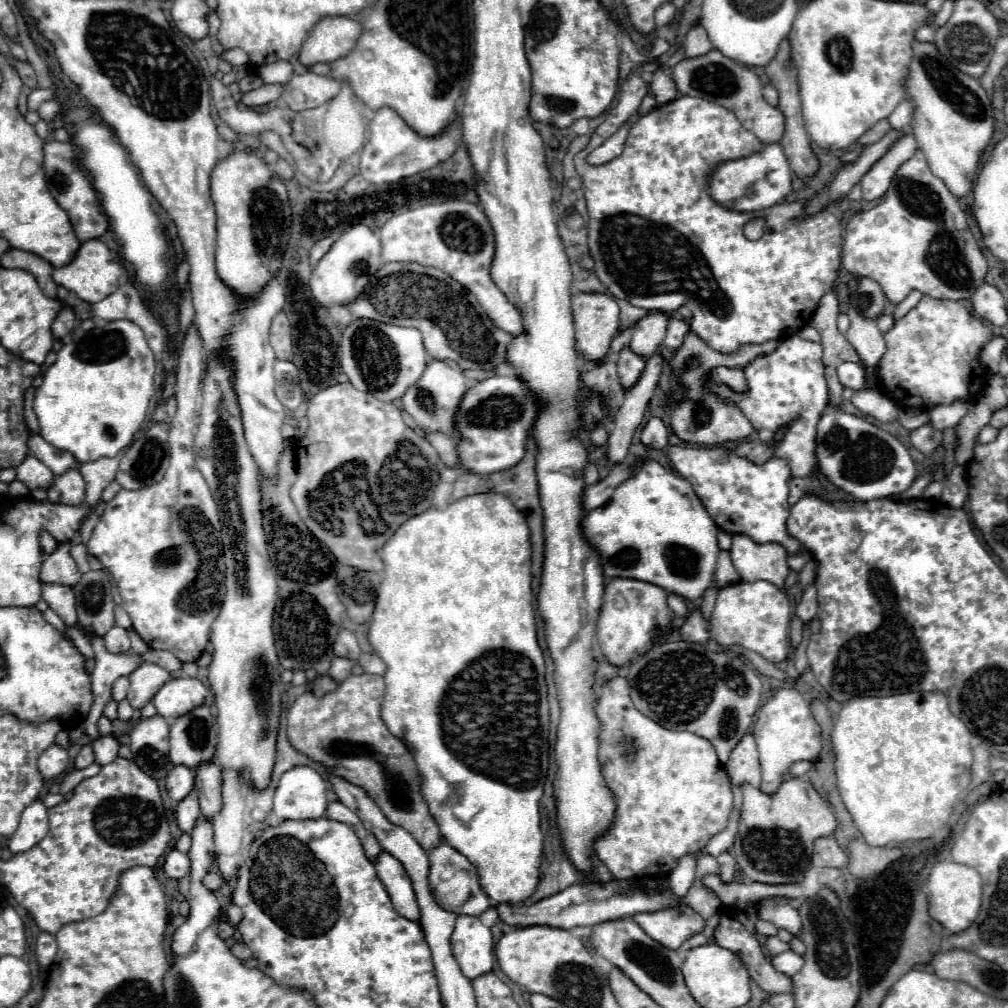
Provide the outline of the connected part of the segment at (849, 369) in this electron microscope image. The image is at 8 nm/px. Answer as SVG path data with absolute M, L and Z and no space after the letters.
M845 362L845 364L841 364L837 368L837 376L839 376L839 382L845 388L851 388L851 390L863 390L863 388L867 388L865 370L857 362Z

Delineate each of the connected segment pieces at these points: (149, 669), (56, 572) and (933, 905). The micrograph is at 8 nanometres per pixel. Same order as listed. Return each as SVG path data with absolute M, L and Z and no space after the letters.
M143 662L135 672L129 674L129 690L127 690L127 700L133 708L143 708L155 692L171 678L171 674L151 662Z
M59 544L57 552L53 552L41 568L41 580L45 584L61 584L61 586L73 586L79 580L79 570L69 554L69 544Z
M935 862L927 872L925 888L927 888L927 902L929 902L931 918L935 918L949 932L963 932L977 918L979 906L981 906L983 880L979 872L973 870L971 866L955 864L955 862Z

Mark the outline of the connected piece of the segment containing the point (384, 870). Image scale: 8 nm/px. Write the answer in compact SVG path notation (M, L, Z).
M381 852L373 864L379 880L383 882L391 896L395 910L409 920L419 920L419 906L415 902L411 880L403 870L403 864L399 864L399 860L395 860L395 856L387 852Z

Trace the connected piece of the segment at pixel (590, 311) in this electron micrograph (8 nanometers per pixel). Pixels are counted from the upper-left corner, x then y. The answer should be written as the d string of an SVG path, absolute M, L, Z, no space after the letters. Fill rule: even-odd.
M577 292L573 302L573 322L575 322L575 348L587 360L603 360L609 352L611 340L619 334L619 306L609 294L599 292Z

